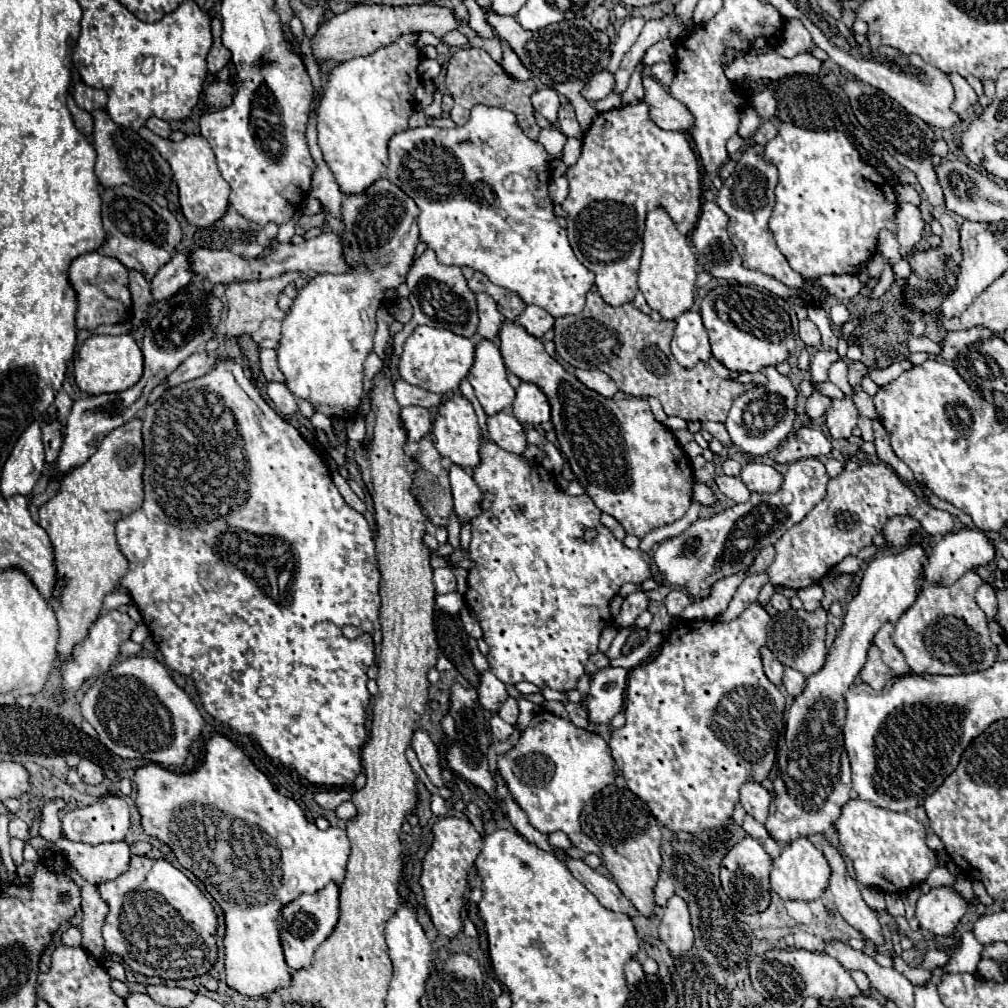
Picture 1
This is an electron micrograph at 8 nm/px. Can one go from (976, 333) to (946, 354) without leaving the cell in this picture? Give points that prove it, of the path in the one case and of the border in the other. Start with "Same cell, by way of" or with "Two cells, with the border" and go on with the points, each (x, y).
Same cell, by way of (947, 344)

